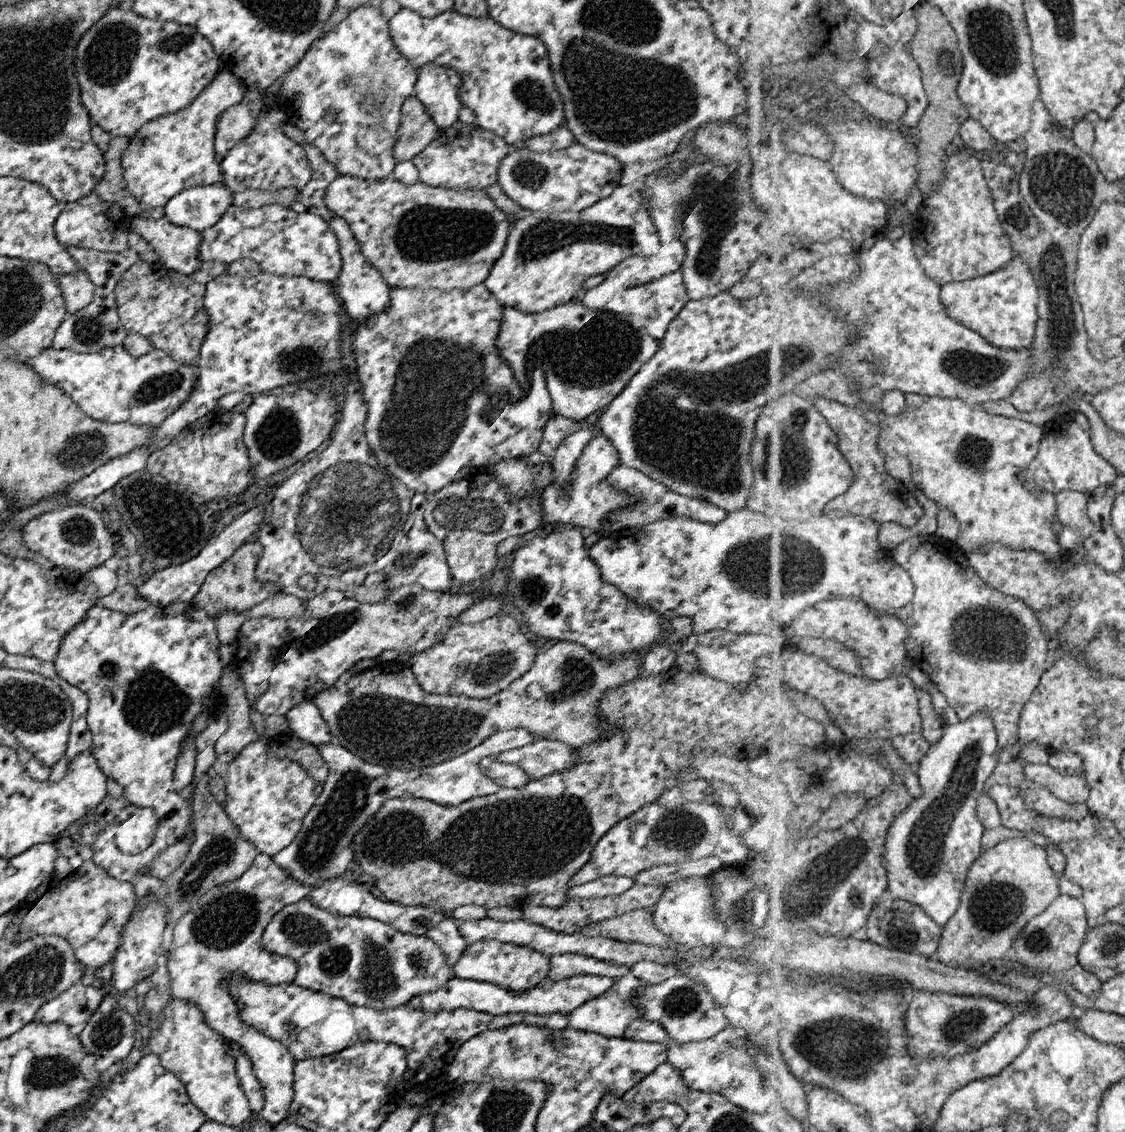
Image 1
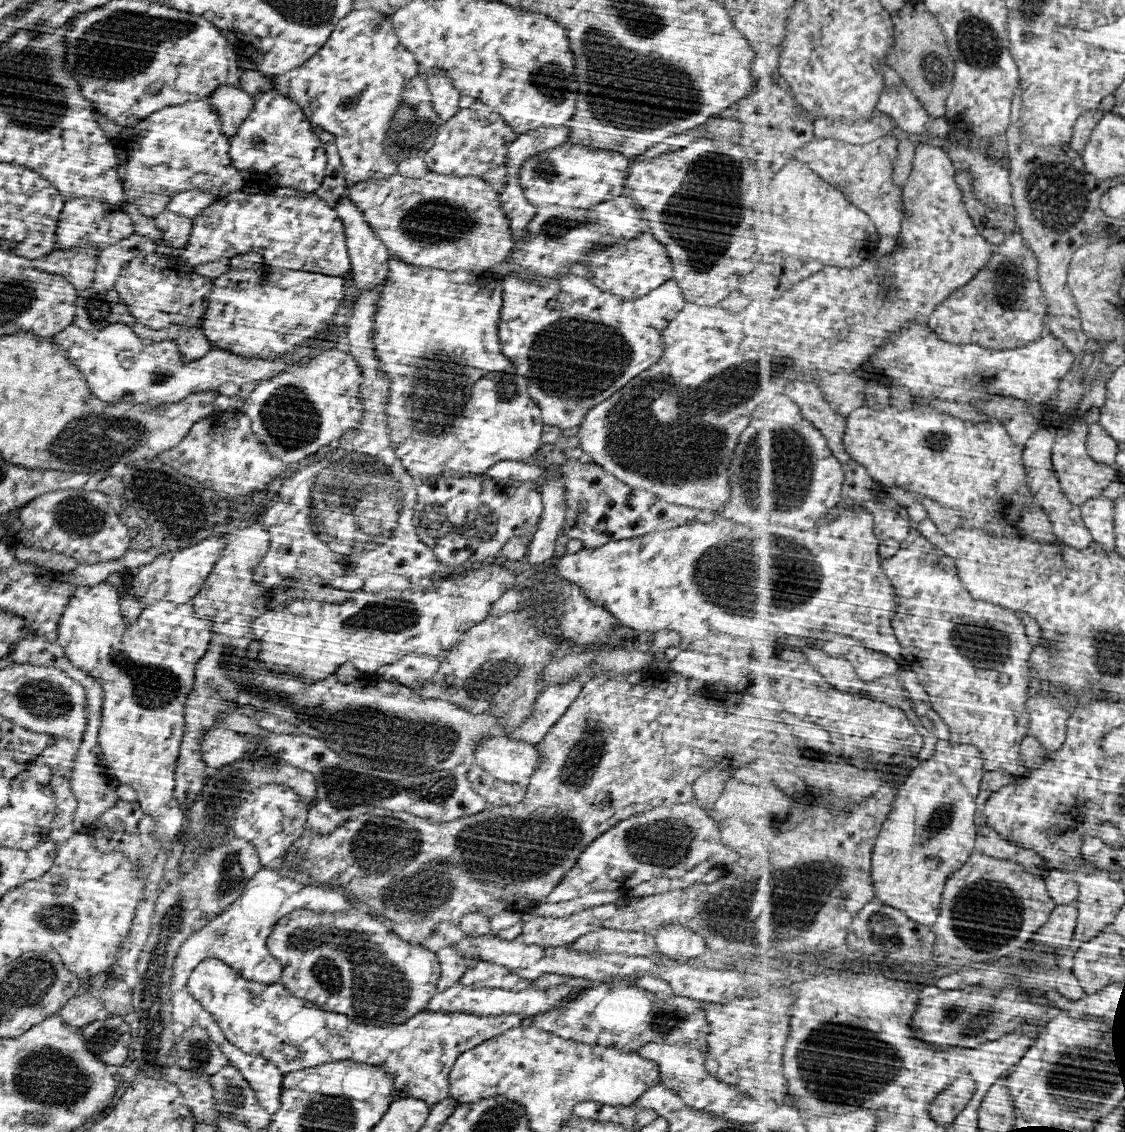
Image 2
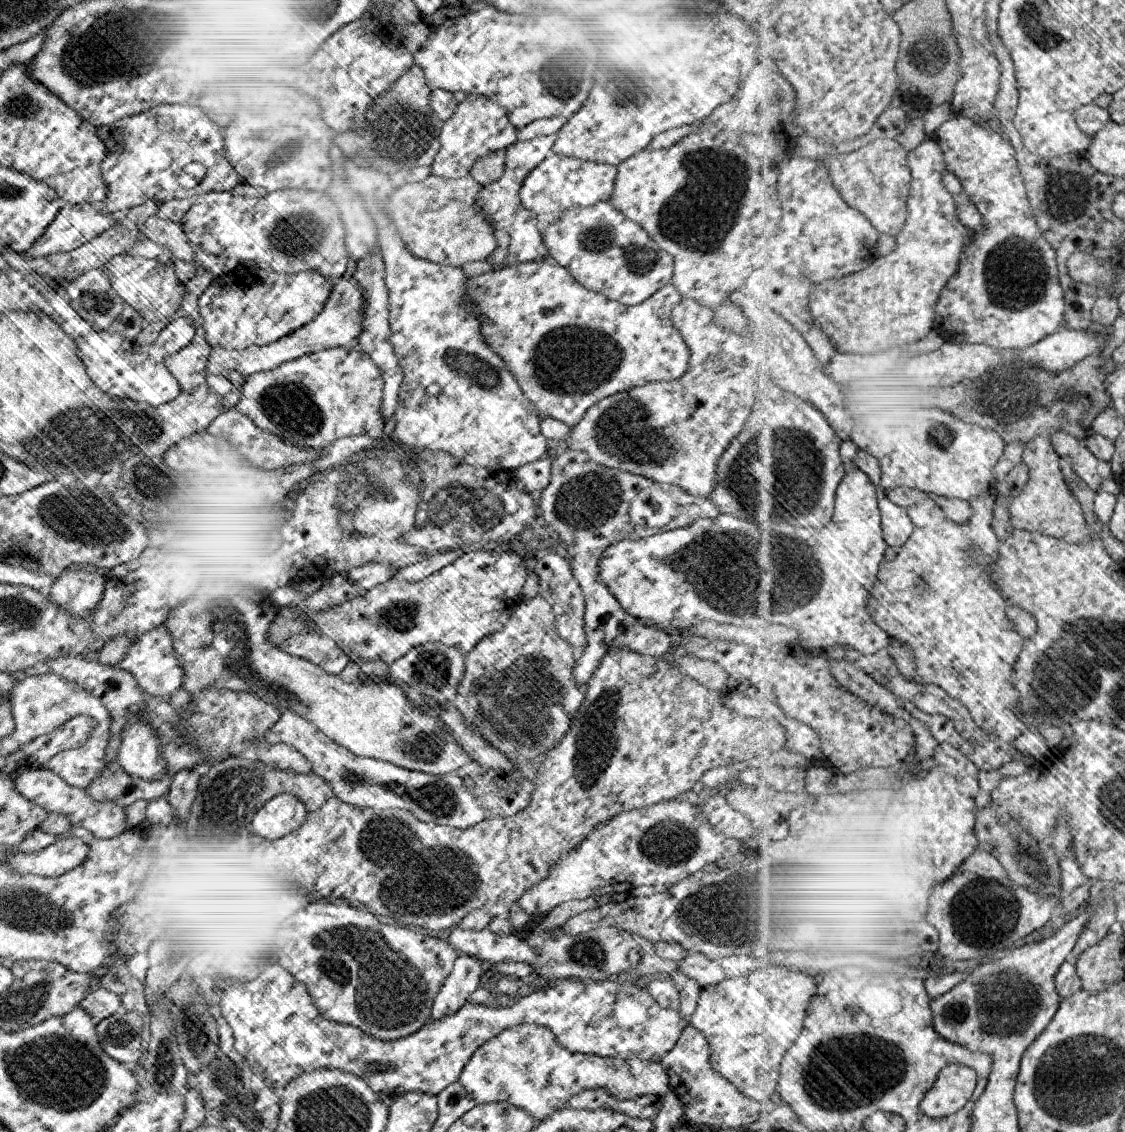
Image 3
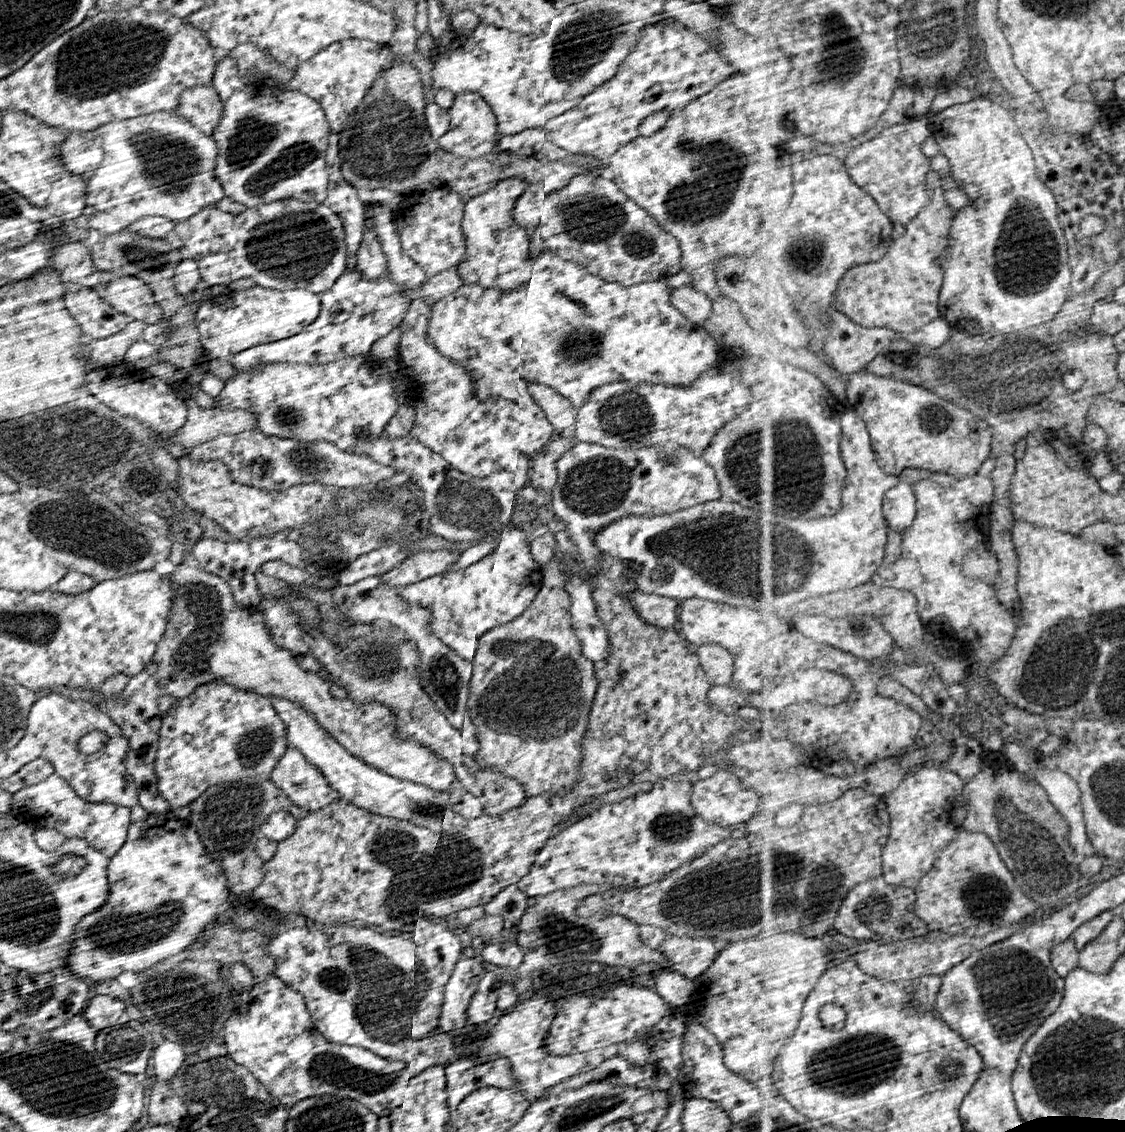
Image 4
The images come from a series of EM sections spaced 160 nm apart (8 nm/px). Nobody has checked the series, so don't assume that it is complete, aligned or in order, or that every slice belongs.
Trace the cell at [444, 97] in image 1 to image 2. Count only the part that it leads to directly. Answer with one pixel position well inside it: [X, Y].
[444, 98]

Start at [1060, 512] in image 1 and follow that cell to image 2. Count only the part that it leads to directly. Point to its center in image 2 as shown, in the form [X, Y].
[1067, 518]

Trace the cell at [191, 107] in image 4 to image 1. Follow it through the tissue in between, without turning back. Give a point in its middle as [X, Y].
[237, 122]

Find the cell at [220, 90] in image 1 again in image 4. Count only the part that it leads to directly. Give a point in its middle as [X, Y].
[159, 164]

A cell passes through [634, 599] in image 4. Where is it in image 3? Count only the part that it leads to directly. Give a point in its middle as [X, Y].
[589, 506]

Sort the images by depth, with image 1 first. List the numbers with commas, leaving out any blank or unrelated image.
1, 2, 3, 4

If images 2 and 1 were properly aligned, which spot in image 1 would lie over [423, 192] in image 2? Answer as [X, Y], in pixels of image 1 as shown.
[413, 203]

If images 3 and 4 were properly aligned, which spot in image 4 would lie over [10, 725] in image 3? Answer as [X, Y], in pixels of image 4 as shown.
[8, 737]

